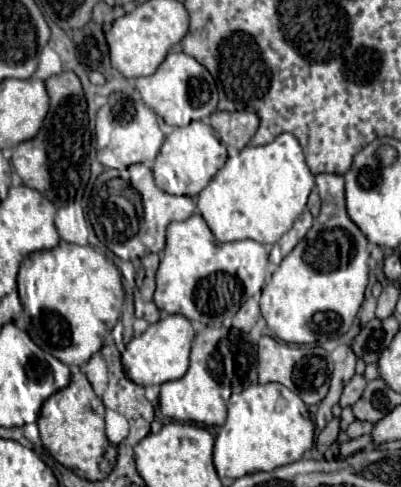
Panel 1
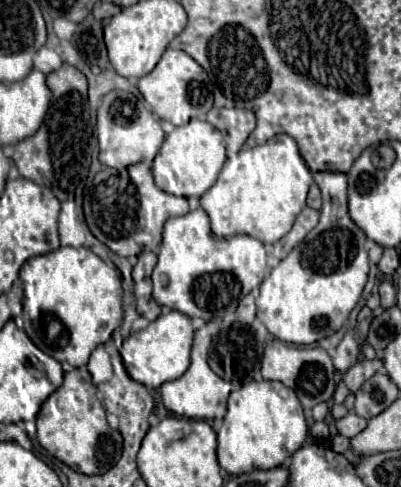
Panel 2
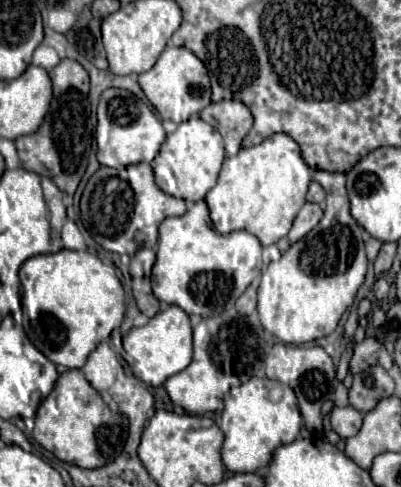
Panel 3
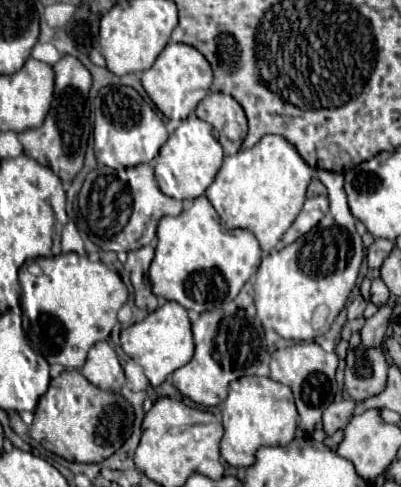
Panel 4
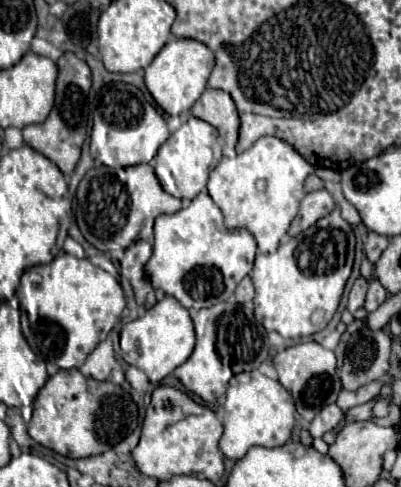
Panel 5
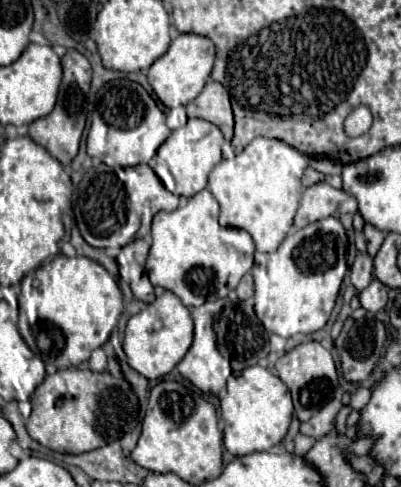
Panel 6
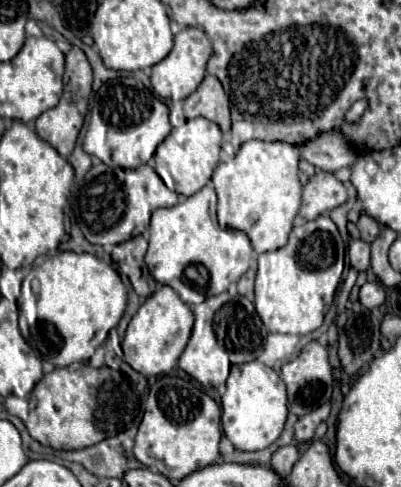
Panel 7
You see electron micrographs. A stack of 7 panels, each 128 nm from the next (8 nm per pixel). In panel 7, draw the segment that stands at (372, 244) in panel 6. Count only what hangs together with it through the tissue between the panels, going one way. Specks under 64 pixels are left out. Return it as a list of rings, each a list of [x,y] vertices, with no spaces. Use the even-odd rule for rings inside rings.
[[[364,212],[360,214],[356,226],[360,230],[360,238],[366,240],[366,242],[372,242],[380,234],[380,224],[374,218],[370,218],[368,214],[364,214]]]

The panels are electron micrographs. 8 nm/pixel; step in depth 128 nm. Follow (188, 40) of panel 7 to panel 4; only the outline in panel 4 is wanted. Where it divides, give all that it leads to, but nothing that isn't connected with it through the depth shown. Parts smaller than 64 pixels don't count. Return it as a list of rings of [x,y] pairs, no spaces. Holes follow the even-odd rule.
[[[168,42],[166,48],[156,58],[154,66],[142,72],[142,86],[150,100],[158,106],[158,110],[172,120],[184,120],[210,92],[212,84],[212,68],[208,60],[192,46],[188,44],[176,44]]]

